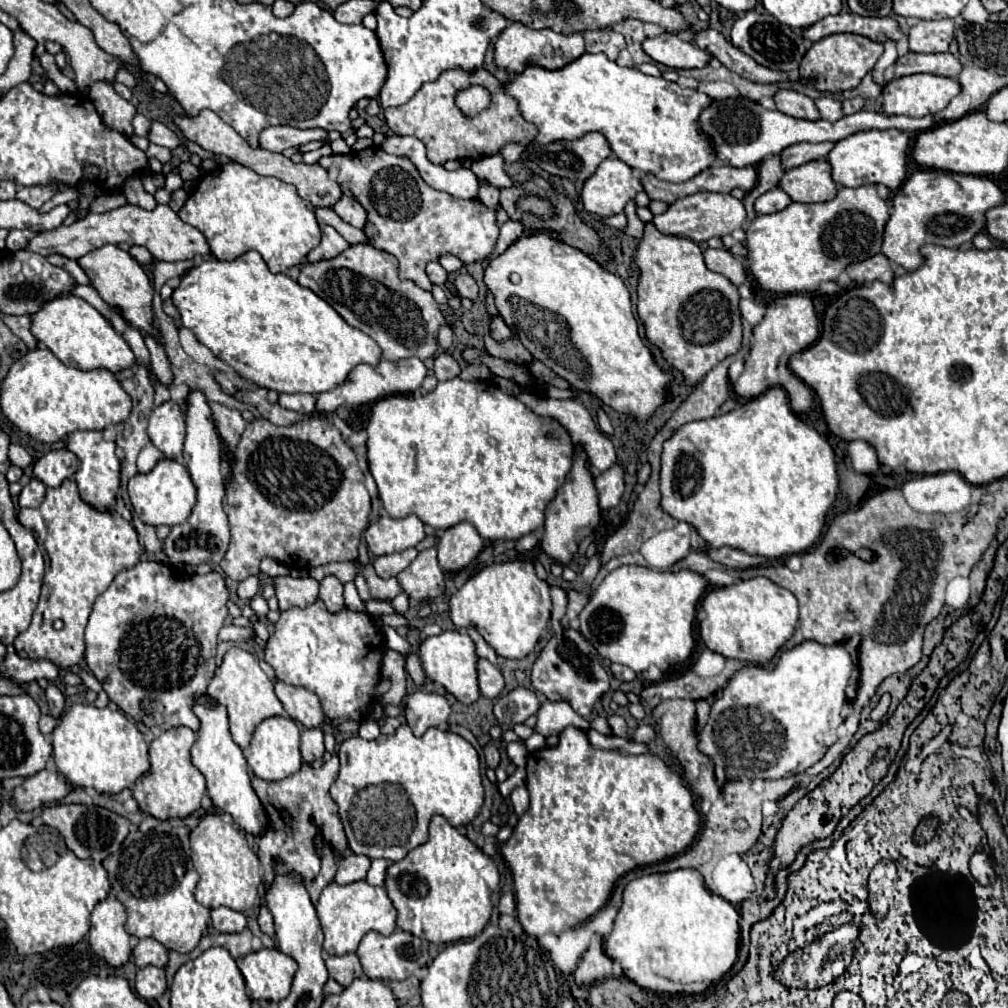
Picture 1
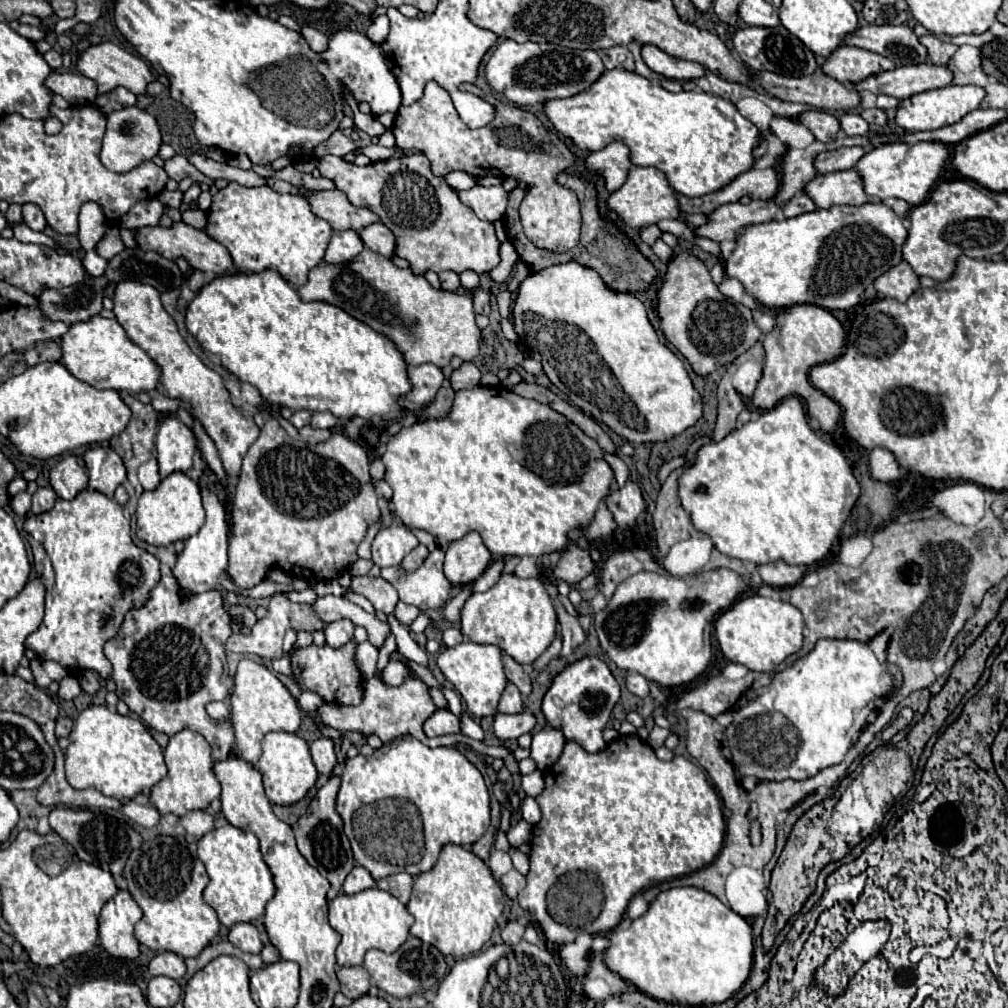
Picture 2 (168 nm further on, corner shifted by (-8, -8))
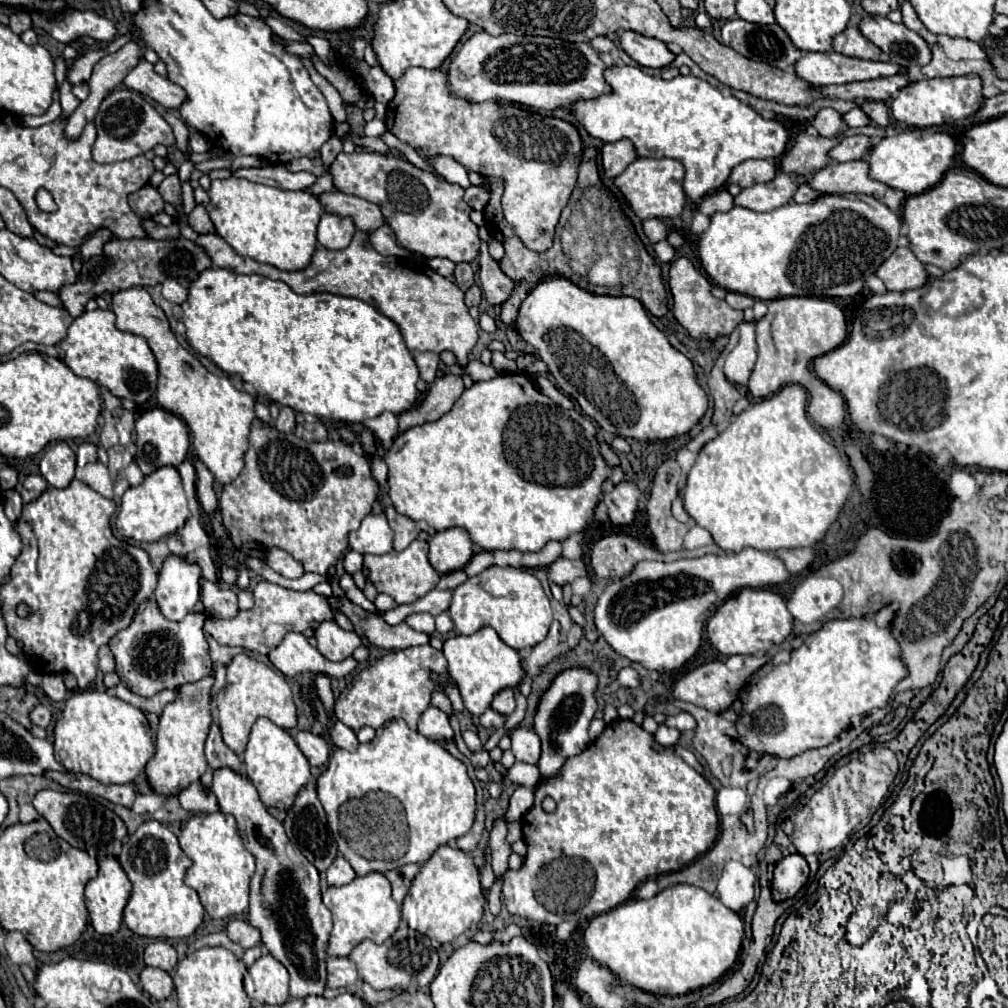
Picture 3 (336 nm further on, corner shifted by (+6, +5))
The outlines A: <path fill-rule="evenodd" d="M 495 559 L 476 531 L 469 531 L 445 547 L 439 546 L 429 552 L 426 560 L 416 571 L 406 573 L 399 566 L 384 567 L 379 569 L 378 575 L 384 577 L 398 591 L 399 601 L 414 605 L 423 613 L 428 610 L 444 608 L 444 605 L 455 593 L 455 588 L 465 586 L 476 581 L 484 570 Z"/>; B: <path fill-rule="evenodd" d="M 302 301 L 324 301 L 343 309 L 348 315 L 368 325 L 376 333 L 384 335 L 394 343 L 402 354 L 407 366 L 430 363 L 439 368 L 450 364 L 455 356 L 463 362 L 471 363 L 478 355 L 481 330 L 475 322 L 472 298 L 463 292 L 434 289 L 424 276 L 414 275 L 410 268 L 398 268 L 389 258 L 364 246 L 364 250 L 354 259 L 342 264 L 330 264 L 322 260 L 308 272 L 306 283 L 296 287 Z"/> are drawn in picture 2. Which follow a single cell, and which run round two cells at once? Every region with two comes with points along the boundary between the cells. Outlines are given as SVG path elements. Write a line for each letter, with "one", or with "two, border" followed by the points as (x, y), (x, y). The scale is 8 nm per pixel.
A: two, border (444, 547), (442, 571), (455, 587)
B: one

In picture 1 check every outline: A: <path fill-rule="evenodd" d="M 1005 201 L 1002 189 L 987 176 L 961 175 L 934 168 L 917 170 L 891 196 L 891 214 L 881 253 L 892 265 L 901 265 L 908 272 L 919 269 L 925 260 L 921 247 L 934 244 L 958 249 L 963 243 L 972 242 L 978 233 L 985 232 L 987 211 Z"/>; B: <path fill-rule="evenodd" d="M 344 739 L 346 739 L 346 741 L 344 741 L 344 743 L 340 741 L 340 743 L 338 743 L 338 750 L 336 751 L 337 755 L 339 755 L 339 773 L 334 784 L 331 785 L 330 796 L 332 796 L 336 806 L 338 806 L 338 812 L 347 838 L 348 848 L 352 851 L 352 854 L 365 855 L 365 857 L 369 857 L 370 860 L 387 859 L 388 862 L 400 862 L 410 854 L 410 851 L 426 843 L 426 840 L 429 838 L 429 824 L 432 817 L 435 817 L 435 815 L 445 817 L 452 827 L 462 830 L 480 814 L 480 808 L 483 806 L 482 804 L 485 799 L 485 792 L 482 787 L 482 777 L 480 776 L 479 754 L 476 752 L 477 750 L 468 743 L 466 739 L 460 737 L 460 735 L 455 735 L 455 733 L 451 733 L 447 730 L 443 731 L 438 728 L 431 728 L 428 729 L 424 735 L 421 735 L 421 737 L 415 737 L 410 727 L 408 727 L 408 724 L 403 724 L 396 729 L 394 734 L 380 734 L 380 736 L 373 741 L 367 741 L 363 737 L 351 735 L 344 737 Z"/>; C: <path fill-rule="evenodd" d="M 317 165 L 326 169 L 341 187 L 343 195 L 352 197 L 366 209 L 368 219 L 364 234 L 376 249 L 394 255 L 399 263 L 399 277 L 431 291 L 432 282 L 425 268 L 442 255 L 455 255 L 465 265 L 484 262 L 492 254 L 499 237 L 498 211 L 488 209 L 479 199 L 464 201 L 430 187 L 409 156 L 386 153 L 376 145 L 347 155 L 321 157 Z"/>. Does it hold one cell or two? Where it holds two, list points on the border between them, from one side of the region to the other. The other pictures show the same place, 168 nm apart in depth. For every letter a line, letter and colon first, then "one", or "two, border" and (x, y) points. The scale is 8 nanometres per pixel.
A: one
B: one
C: one

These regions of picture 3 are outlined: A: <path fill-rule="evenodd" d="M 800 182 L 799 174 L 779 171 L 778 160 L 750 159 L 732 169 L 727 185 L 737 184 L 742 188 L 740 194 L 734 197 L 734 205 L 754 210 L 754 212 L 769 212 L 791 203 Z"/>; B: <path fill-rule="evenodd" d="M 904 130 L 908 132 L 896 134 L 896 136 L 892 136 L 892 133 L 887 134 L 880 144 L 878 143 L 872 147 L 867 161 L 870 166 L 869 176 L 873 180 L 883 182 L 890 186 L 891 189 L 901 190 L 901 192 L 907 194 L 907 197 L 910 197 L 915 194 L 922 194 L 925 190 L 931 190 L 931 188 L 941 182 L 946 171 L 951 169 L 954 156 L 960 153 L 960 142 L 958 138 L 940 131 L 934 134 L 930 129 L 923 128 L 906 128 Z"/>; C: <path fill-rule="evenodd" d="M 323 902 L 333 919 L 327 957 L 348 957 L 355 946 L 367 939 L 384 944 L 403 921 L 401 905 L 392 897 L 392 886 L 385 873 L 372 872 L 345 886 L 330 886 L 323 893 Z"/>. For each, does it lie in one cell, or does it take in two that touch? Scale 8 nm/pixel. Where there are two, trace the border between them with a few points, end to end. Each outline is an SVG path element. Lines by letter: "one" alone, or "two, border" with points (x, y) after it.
A: two, border (779, 171), (768, 181), (753, 183), (742, 189)
B: one
C: one

